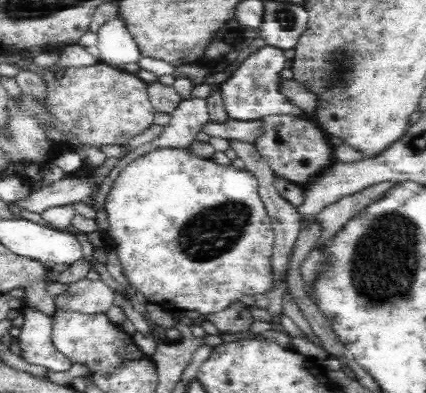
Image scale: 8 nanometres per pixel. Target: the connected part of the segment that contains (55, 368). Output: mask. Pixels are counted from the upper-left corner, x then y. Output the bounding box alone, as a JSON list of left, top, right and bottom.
[18,306,71,375]

